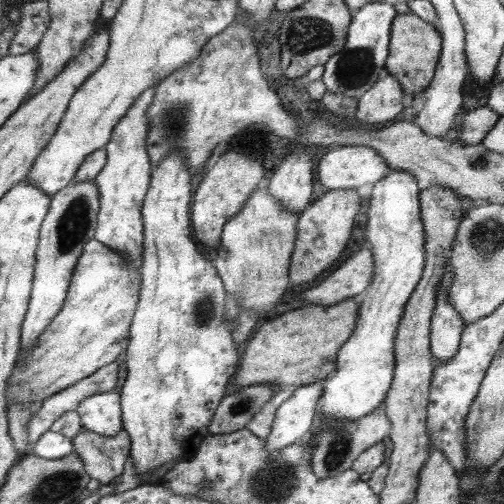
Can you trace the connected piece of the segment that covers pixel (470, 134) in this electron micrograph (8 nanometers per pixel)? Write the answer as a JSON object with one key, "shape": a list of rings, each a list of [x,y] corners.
{"shape":[[[487,104],[465,114],[461,129],[457,132],[457,141],[465,144],[481,144],[488,131],[498,122],[500,114]]]}

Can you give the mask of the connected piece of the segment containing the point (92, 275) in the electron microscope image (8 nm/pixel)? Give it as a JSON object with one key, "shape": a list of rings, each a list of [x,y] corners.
{"shape":[[[92,240],[80,257],[67,304],[40,338],[40,346],[27,355],[21,355],[9,386],[9,410],[15,400],[23,404],[44,402],[127,353],[143,284],[143,271],[134,271],[125,254],[123,257],[108,244]]]}

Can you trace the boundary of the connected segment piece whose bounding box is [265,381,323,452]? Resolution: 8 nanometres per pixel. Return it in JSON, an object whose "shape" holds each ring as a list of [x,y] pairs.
{"shape":[[[321,381],[296,387],[292,396],[277,408],[271,431],[265,438],[270,452],[283,449],[293,442],[309,442],[313,423],[319,414],[322,393]]]}

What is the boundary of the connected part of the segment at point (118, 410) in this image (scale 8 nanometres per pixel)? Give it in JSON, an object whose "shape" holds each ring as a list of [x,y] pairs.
{"shape":[[[120,389],[87,398],[77,411],[83,418],[85,428],[100,434],[112,437],[124,429],[123,398]]]}

